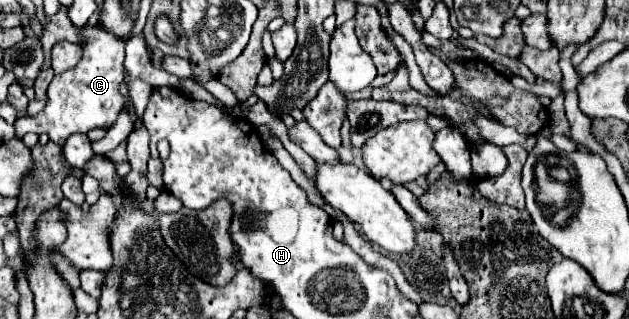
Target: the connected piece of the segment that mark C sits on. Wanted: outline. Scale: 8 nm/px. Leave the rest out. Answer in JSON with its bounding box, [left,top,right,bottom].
[16,25,126,146]

